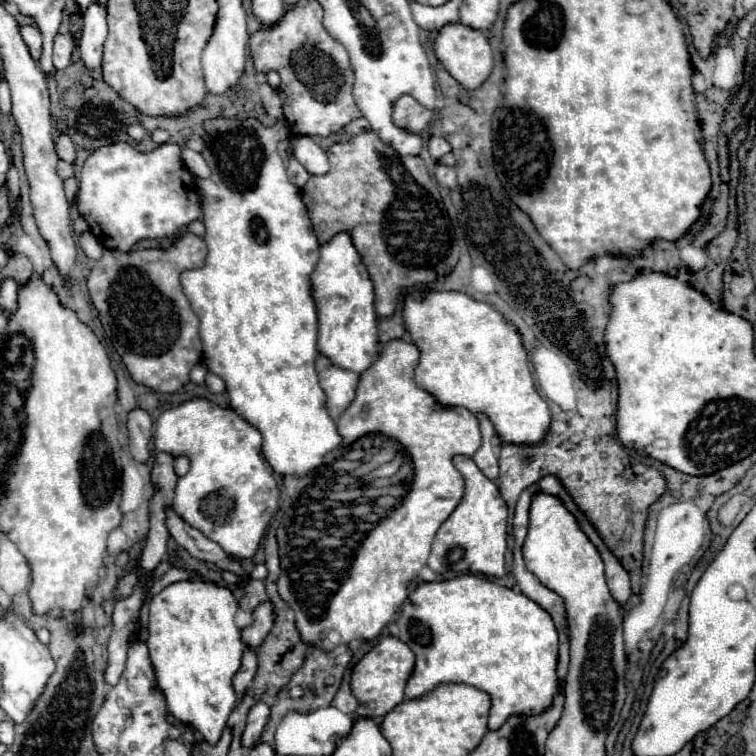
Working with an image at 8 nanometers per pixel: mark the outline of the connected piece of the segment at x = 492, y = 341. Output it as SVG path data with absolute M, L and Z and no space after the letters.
M423 291L411 293L405 299L403 319L411 341L421 351L421 363L415 371L417 385L425 387L439 405L465 407L475 415L487 415L503 445L541 445L545 441L551 425L549 407L535 389L521 333L495 307L475 301L459 291Z

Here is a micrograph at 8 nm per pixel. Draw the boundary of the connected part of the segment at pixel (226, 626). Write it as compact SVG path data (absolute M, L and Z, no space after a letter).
M183 581L165 587L161 593L149 599L149 655L155 667L157 685L165 695L169 713L201 731L203 739L209 745L215 745L227 727L227 719L231 711L237 707L237 695L233 691L231 679L241 667L241 655L245 651L245 643L241 641L241 631L235 625L235 613L239 609L237 599L231 589L219 587L215 583L203 581Z

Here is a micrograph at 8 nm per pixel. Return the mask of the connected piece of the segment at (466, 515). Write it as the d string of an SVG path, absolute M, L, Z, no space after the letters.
M465 455L453 459L455 467L465 479L465 495L449 519L439 527L427 565L439 573L483 573L487 577L505 575L505 551L507 551L507 507L497 485L487 479L475 461Z

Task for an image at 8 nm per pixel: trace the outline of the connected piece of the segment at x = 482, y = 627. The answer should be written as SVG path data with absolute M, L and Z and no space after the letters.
M461 575L461 577L455 577L455 579L449 579L449 581L441 581L441 583L421 583L409 597L409 601L403 605L399 617L397 617L397 625L401 629L399 633L399 639L403 643L407 643L411 647L411 651L415 653L417 661L415 661L415 669L413 669L413 675L405 687L405 697L407 699L419 699L423 697L425 693L433 691L435 687L439 685L445 685L445 683L465 683L465 685L473 685L481 691L489 691L489 695L493 695L493 711L489 713L489 729L491 731L497 731L511 715L523 715L523 717L529 717L529 715L539 715L543 713L551 703L553 703L553 697L557 693L557 657L559 657L559 641L557 641L557 629L553 625L553 619L549 619L549 613L543 611L541 607L537 607L537 603L533 603L529 597L525 597L523 593L515 591L515 589L509 589L509 587L501 587L489 579L481 579L477 575Z

